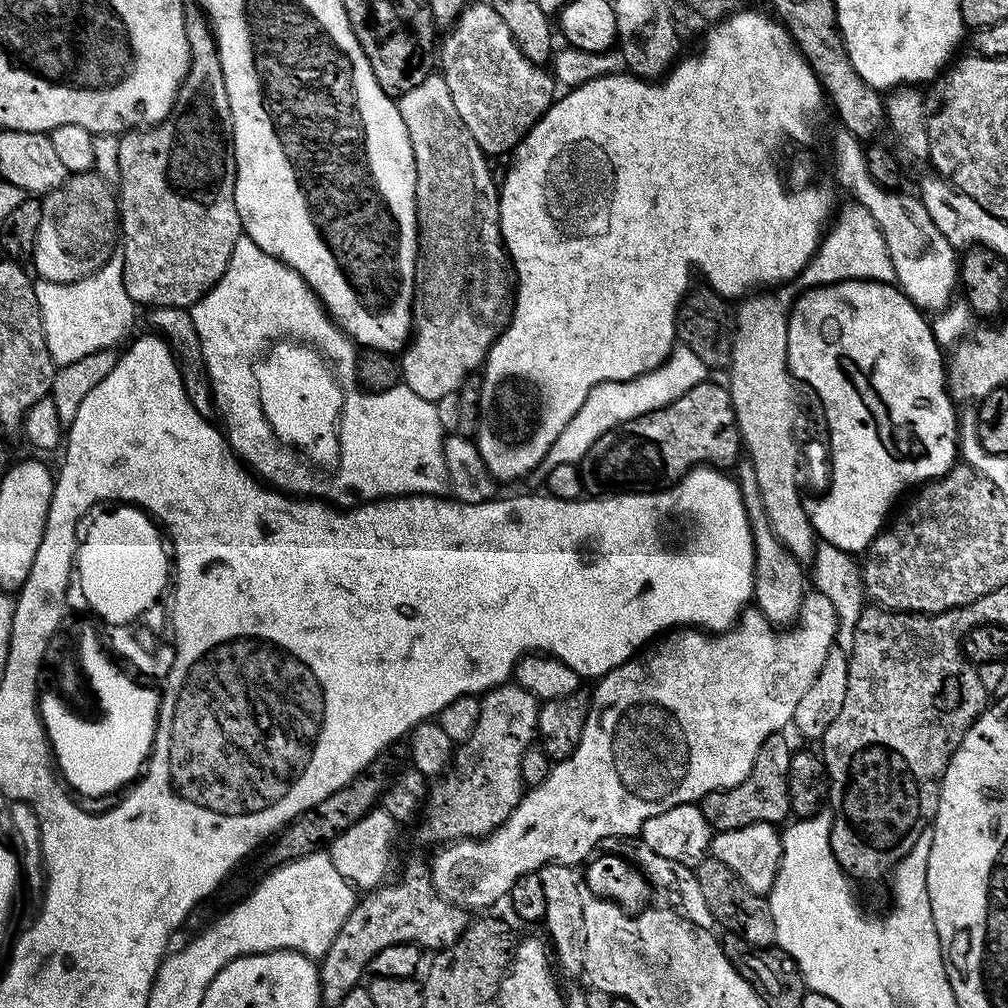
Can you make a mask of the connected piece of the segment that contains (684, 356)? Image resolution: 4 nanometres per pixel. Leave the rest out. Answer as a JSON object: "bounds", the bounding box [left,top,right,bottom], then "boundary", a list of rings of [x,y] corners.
{"bounds":[539,346,706,474],"boundary":[[[677,346],[672,349],[667,360],[646,374],[635,376],[633,380],[611,380],[594,386],[594,390],[586,394],[586,402],[582,402],[582,410],[578,410],[578,414],[574,414],[574,418],[566,422],[566,430],[562,430],[562,434],[558,434],[558,438],[554,441],[554,446],[550,446],[546,458],[539,466],[539,471],[547,474],[554,470],[554,466],[579,465],[586,450],[590,450],[590,446],[594,446],[594,442],[598,442],[602,434],[618,427],[619,424],[625,424],[627,420],[633,420],[635,416],[644,416],[648,412],[672,404],[679,396],[686,394],[686,390],[698,386],[704,379],[706,379],[706,369],[702,358],[698,358],[694,350]]]}

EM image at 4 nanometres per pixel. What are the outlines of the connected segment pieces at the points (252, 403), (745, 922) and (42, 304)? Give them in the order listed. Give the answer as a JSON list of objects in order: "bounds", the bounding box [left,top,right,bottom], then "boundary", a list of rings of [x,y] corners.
[{"bounds":[190,235,449,506],"boundary":[[[240,235],[234,246],[234,254],[230,254],[226,274],[218,278],[218,282],[194,305],[190,313],[200,339],[204,370],[212,385],[212,399],[218,412],[220,410],[224,415],[223,427],[226,429],[228,444],[233,452],[273,489],[285,494],[299,494],[304,498],[329,500],[336,506],[352,506],[357,502],[387,500],[393,496],[444,496],[449,491],[447,460],[443,456],[446,431],[439,422],[435,403],[418,397],[413,390],[405,386],[382,390],[379,397],[356,396],[354,378],[352,378],[352,366],[358,359],[355,343],[341,331],[339,325],[325,311],[324,305],[321,304],[312,287],[290,266],[266,254],[266,250],[259,248],[249,236]]]},{"bounds":[694,858,776,948],"boundary":[[[706,858],[694,869],[698,878],[698,886],[706,897],[706,906],[710,906],[710,914],[714,914],[717,925],[731,935],[742,938],[759,948],[771,948],[776,944],[774,930],[774,914],[770,914],[767,899],[761,893],[750,890],[726,862],[718,862],[714,858]]]},{"bounds":[35,255,134,366],"boundary":[[[112,255],[108,263],[103,264],[98,271],[78,282],[59,284],[53,280],[40,278],[35,281],[35,287],[46,346],[49,348],[56,366],[78,362],[78,358],[86,358],[86,354],[94,354],[103,348],[116,348],[119,340],[127,341],[129,339],[128,331],[132,328],[134,305],[126,294],[124,285],[123,255]]]}]

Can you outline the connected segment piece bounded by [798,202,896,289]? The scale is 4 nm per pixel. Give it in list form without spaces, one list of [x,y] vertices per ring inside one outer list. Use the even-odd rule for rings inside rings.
[[[849,203],[841,212],[839,209],[834,223],[825,231],[820,247],[800,271],[798,280],[799,283],[804,283],[805,289],[822,284],[837,284],[843,280],[876,280],[880,284],[895,281],[894,265],[887,252],[878,222],[871,216],[869,210],[864,209],[859,203]]]

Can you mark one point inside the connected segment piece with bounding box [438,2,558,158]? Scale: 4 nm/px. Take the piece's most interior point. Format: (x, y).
(500, 94)

